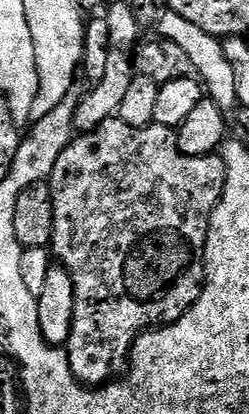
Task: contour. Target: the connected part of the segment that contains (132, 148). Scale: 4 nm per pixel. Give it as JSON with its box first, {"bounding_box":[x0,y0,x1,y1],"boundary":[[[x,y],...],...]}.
{"bounding_box":[47,116,225,388],"boundary":[[[114,116],[99,124],[89,133],[82,133],[80,136],[74,137],[69,147],[56,161],[47,185],[55,204],[55,228],[53,229],[51,254],[60,265],[69,271],[71,280],[75,284],[75,316],[71,324],[71,336],[67,343],[71,372],[83,386],[90,388],[104,386],[105,383],[124,375],[129,365],[129,353],[133,342],[142,332],[169,326],[171,323],[179,321],[193,307],[195,300],[199,300],[201,290],[205,287],[205,245],[207,244],[209,221],[223,196],[225,187],[225,161],[217,152],[205,154],[201,158],[187,156],[179,148],[177,135],[172,126],[154,124],[143,128],[131,128],[131,124],[127,124],[120,116]]]}

